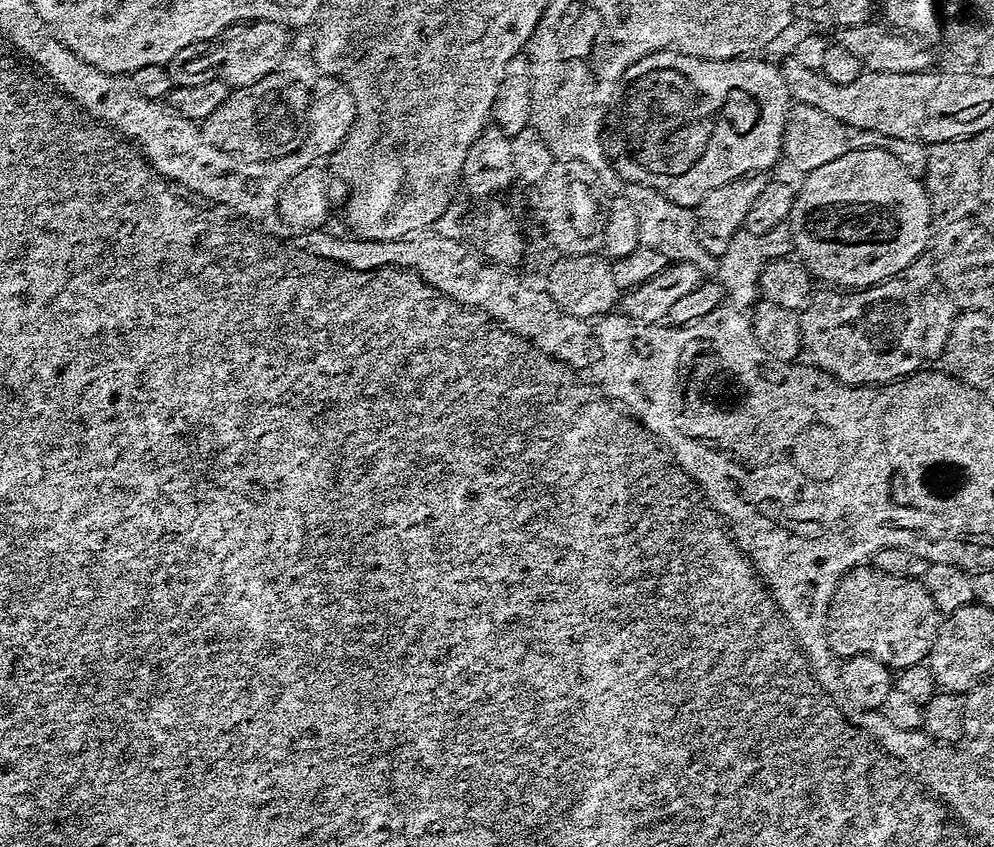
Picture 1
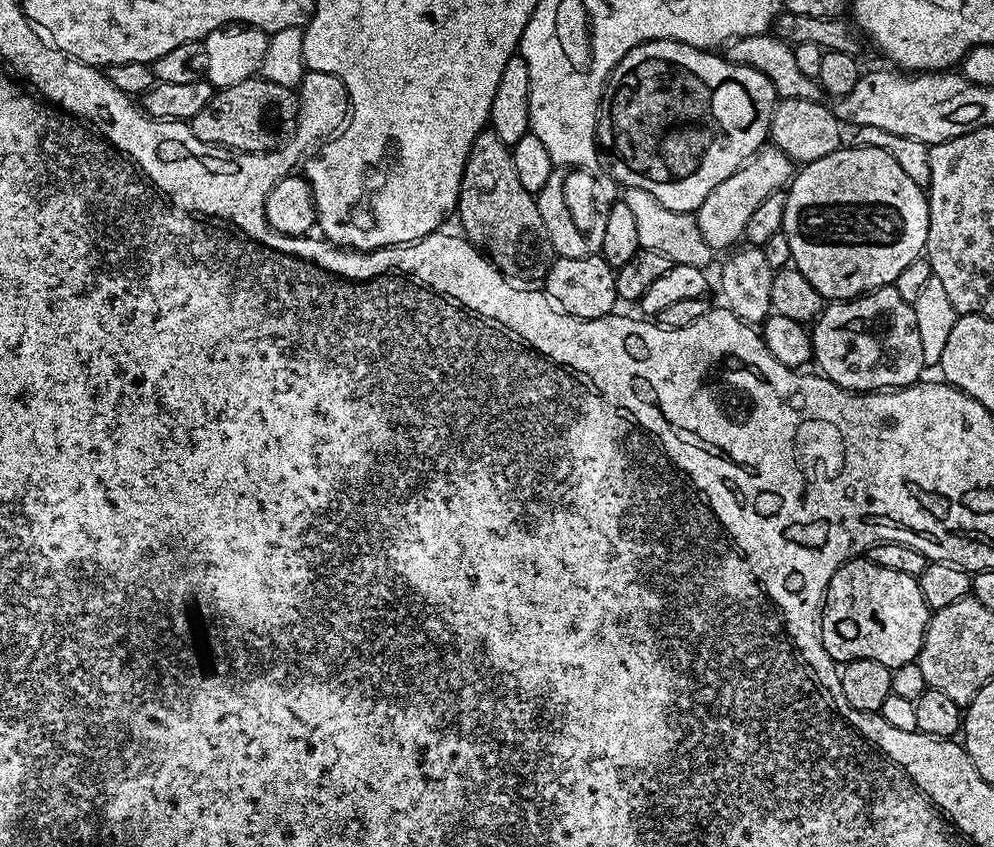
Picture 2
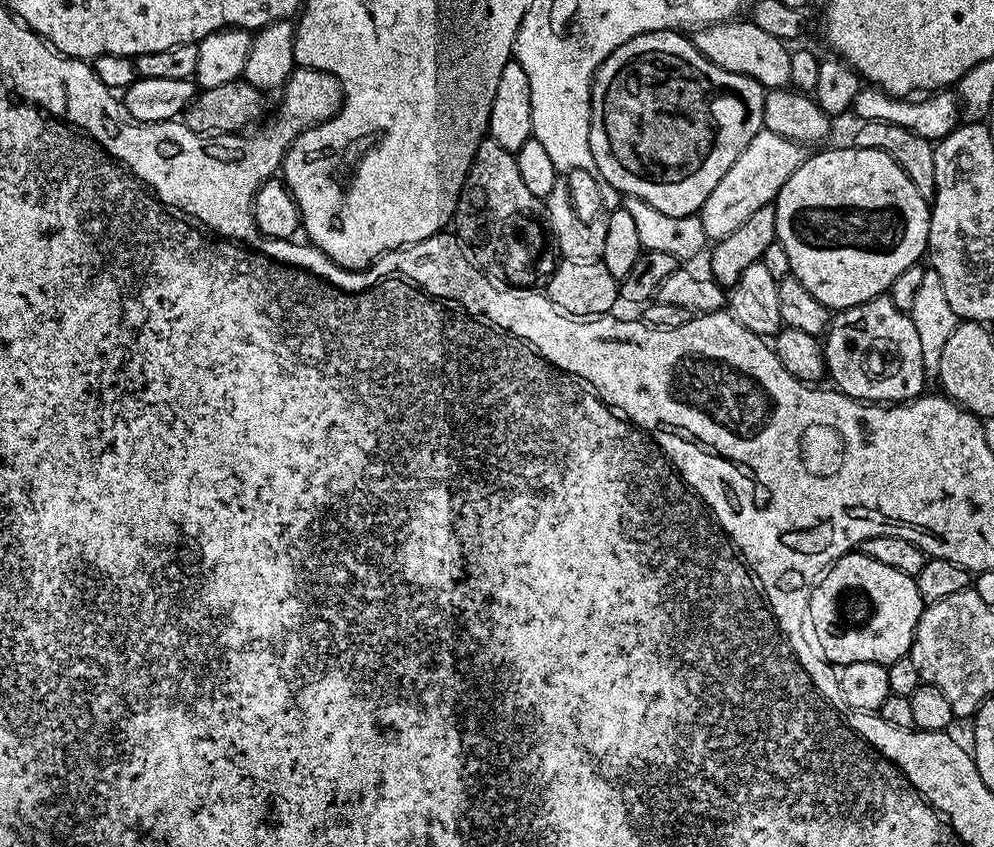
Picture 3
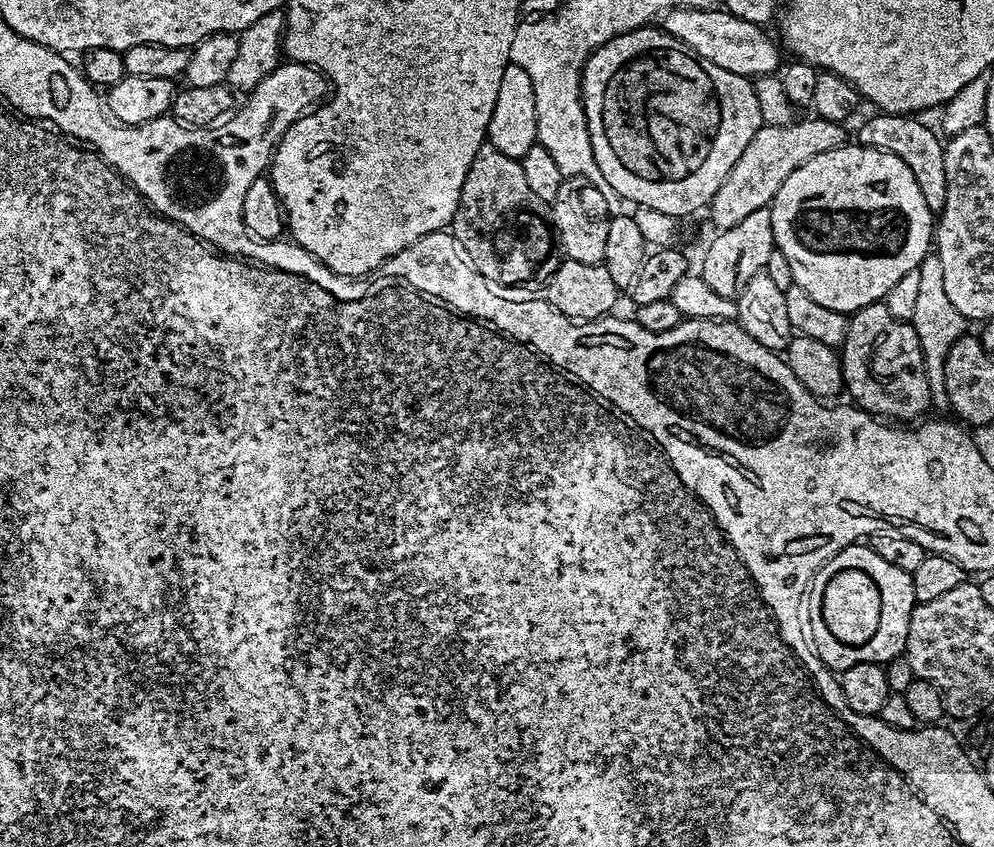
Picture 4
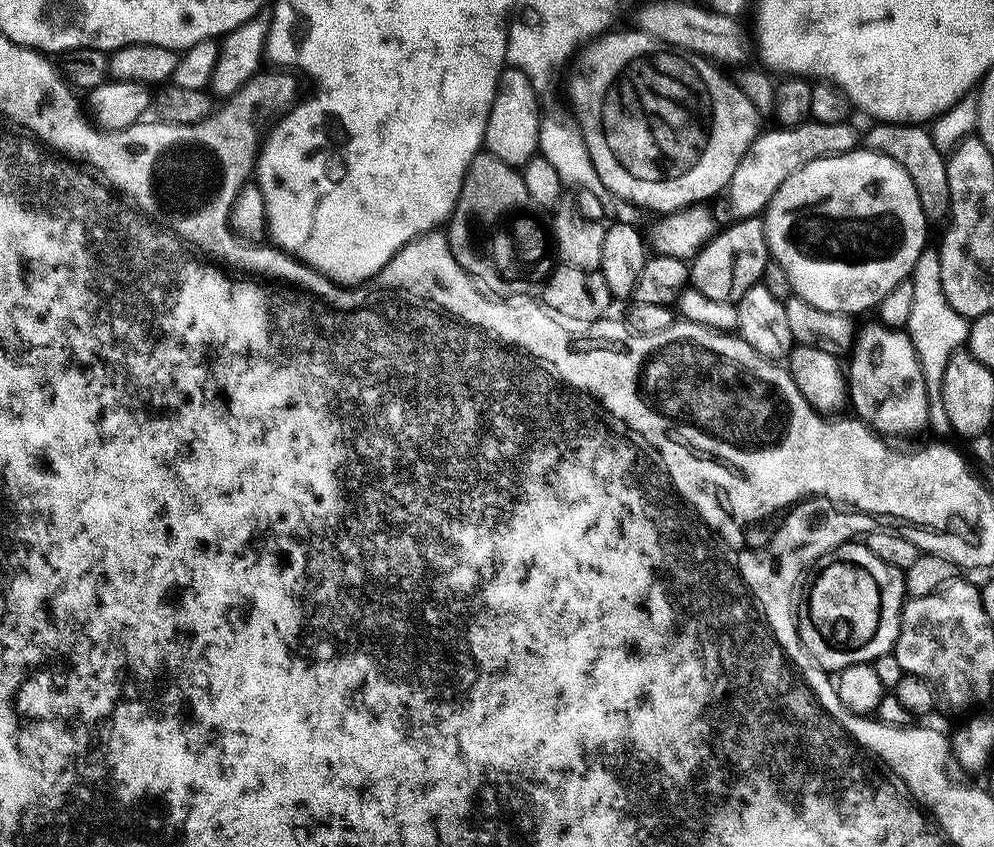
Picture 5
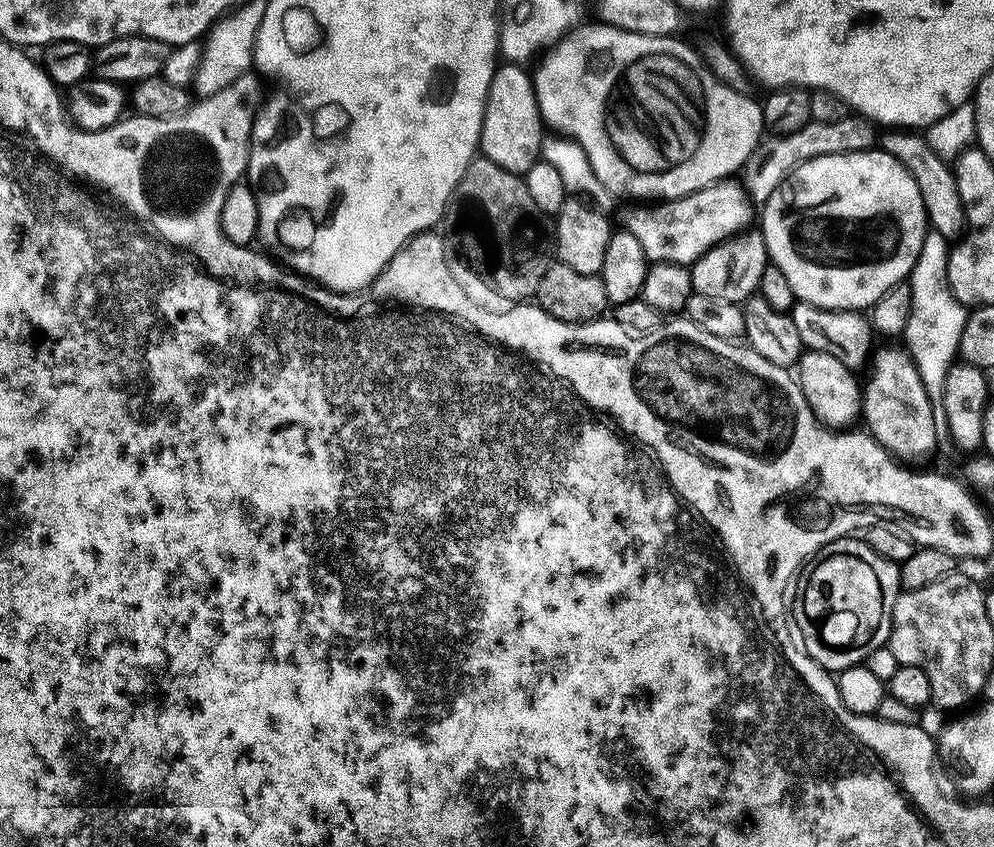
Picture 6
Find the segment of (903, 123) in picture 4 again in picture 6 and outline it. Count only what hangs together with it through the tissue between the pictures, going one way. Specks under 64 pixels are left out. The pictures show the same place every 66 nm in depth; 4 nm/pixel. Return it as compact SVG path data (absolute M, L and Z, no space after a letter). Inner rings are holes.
M888 130L885 132L888 133L885 136L883 133L882 136L883 151L890 153L895 160L900 160L902 166L906 166L906 170L917 182L923 182L920 184L920 193L924 199L924 209L928 212L931 231L946 241L959 241L966 232L964 200L958 194L956 177L950 174L949 165L937 156L923 135L912 130Z

